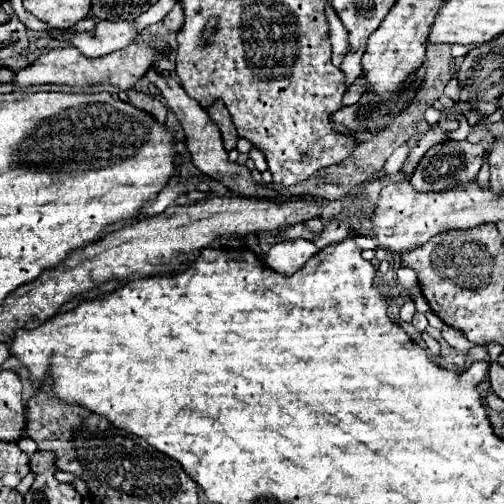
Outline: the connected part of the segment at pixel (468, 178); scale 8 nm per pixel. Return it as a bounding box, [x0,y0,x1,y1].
[409,140,485,192]

